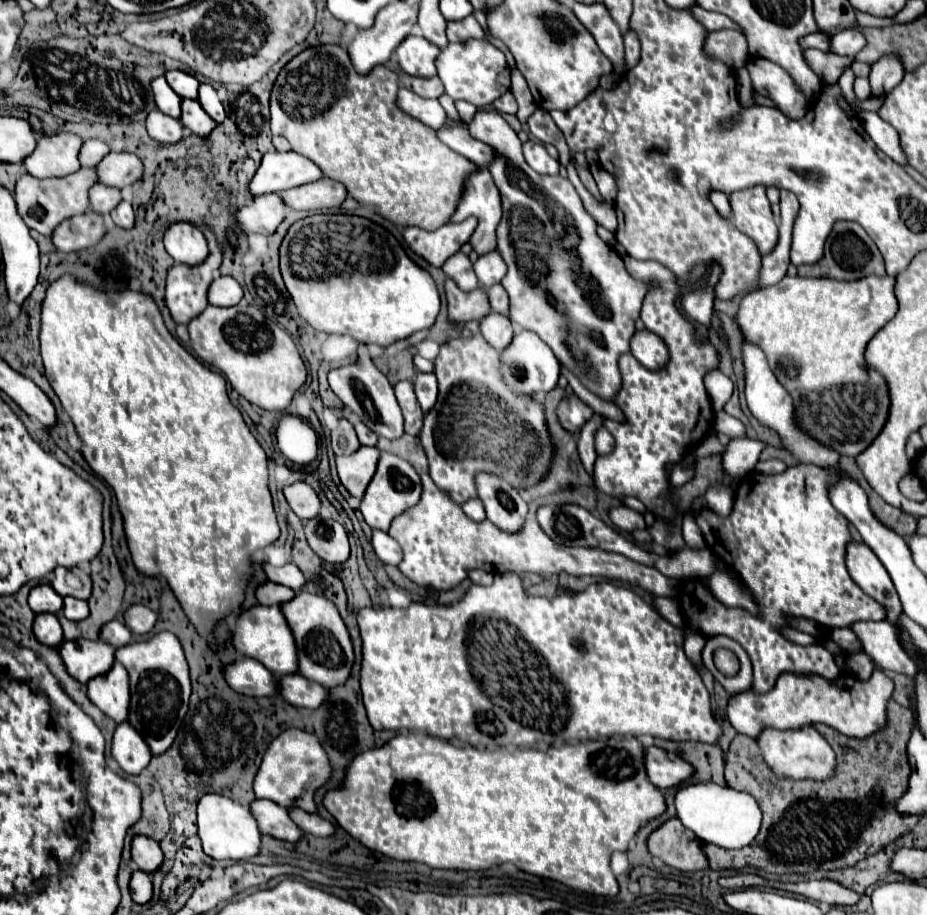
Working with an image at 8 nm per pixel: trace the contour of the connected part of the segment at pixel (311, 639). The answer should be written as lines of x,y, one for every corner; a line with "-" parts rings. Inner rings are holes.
300,592
294,600
282,606
282,612
294,632
298,646
298,664
300,674
312,682
318,682
326,688
342,686
350,678
350,670
354,664
354,648
346,624
340,618
338,608
324,596

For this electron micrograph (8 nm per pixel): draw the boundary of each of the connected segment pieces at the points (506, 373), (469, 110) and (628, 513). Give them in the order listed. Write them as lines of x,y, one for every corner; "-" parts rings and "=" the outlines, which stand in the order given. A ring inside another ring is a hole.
520,330
514,334
510,346
506,346
506,350
500,350
500,358
502,358
502,366
500,366
500,374
502,374
502,382
506,382
506,388
514,394
546,394
550,392
560,376
560,362
556,360
556,356
552,354
552,350
534,334
528,330
=
463,100
456,101
455,106
460,114
460,117
465,123
471,122
474,114
477,112
476,106
=
614,506
608,510
608,516
612,520
614,526
618,526
620,530
626,530
626,532
632,532
632,530
638,530
638,528
646,528
644,524
644,516
632,508
626,508
626,506

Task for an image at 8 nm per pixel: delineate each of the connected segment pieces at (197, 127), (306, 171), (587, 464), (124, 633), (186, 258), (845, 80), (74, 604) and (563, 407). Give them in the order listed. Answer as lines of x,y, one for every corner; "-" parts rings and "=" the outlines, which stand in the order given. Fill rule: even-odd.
190,98
182,100
182,118
180,120
186,128
190,128
196,136
202,136
202,138
208,136
216,126
216,122
202,110
200,102
190,100
=
266,152
248,190
252,196
260,196
316,182
320,176
320,168
296,152
=
596,414
594,420
590,420
582,432
578,434
578,454
580,454
580,462
584,466
584,470
588,472
588,476
592,478
594,476
594,462
596,462
596,450
594,450
594,434
596,430
600,428
600,422
602,422
602,416
=
112,620
112,622
106,622
106,626
102,626
102,630
100,630
100,640
112,644
114,648
122,648
122,646
130,644
132,632
128,630
126,624
122,624
122,622
118,622
118,620
=
174,222
164,234
168,254
182,264
196,266
208,256
208,244
202,230
190,222
=
847,67
844,70
843,74
838,80
838,85
842,90
843,96
849,104
858,103
858,98
856,98
853,90
854,80
855,76
850,67
=
66,596
64,598
64,616
68,618
68,620
84,620
86,616
88,616
88,612
90,612
90,608
88,608
88,602
86,600
78,600
78,598
70,598
70,596
=
572,394
572,396
566,396
558,404
556,414
558,414
558,420
560,420
564,430
568,430
572,434
578,434
580,428
592,418
592,408
586,406
576,394

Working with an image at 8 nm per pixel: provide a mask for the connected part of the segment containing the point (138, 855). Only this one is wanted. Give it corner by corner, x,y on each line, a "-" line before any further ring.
136,836
132,842
132,860
138,864
142,872
156,872
164,860
160,844
146,836

